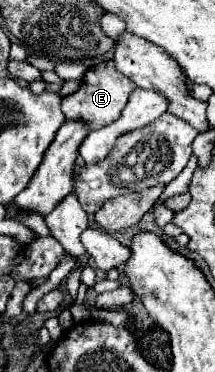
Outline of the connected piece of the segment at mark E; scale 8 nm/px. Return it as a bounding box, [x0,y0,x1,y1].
[61,60,135,130]

